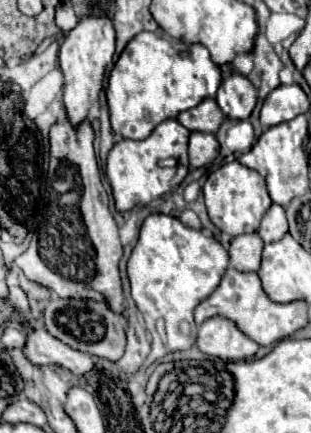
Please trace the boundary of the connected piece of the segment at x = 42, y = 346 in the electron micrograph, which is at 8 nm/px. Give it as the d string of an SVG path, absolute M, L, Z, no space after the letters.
M37 327L37 329L27 333L23 353L37 367L61 365L61 367L65 367L77 375L93 369L93 357L91 355L81 353L77 349L71 349L69 345L65 345L59 339L55 339L53 335L49 335L47 329L43 329L43 327Z

